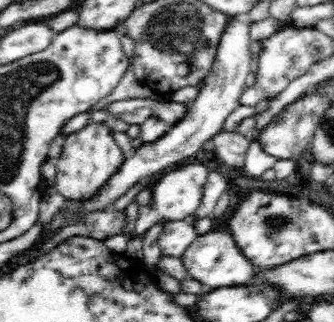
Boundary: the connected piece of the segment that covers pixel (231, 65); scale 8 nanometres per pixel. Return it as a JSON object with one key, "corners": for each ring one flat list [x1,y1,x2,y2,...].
{"corners":[[230,17,229,23,226,24,226,27,226,32,223,32,222,40,217,48,216,56,214,56,214,62,212,66,210,66,210,70,206,72,206,76,204,76,199,86,198,96,196,96,196,98,190,103,185,104,186,114,184,114,184,118,178,120,176,124,172,124,168,130,166,130,166,134,158,138,158,140,143,143,142,146,134,149,132,154,124,159,121,168,118,168,118,171,114,172,114,175,106,182,105,186,100,188,92,198,84,200,84,202,70,202,67,206,60,208,58,214,54,214,48,222,44,223,41,237,37,241,38,245,34,245,31,250,36,249,37,246,41,249,46,243,53,239,55,234,58,234,68,225,77,223,82,217,93,212,112,209,113,204,120,197,123,197,130,188,134,187,141,181,149,180,152,175,164,171,165,168,169,167,171,164,176,164,179,160,188,159,189,156,195,155,198,150,208,146,210,138,212,138,216,132,223,130,226,118,228,118,228,116,241,105,240,97,246,89,246,78,248,78,248,74,250,74,250,66,252,66,252,53,250,52,250,44,252,41,249,34,249,25,234,17]]}

